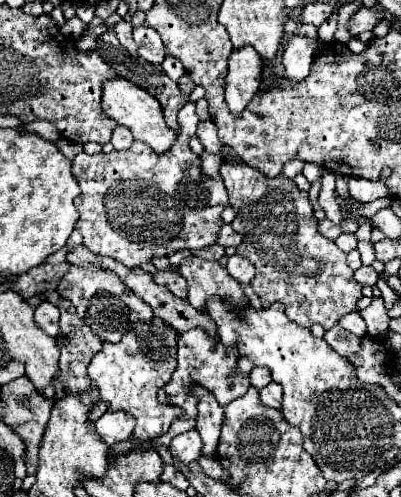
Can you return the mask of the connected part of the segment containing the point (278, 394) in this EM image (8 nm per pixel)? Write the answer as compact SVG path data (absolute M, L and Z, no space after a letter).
M270 383L264 389L260 389L260 401L266 407L274 407L280 409L280 401L282 401L282 387L278 383Z

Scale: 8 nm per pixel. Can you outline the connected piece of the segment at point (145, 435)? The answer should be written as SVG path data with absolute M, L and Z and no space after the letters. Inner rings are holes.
M158 319L154 325L138 325L136 333L126 333L122 343L104 343L102 349L94 355L88 365L88 375L100 391L100 399L108 405L110 411L128 411L136 417L136 427L130 437L134 443L144 443L166 433L172 421L182 415L182 409L162 405L156 399L156 393L166 385L176 369L176 333L166 329ZM164 351L174 351L166 361L156 361L150 355L166 355Z

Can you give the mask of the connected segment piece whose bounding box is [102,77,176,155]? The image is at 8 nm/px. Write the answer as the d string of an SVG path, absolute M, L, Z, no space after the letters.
M116 77L116 79L112 79L112 81L108 81L108 83L104 85L102 111L104 111L110 119L114 119L118 125L128 127L128 129L132 131L134 139L150 145L150 149L152 149L154 153L160 153L160 155L162 155L162 153L170 151L172 145L174 145L174 141L176 141L176 131L166 125L160 103L158 103L150 93L146 93L144 89L138 89L138 85L128 83L128 81L122 79L122 77Z

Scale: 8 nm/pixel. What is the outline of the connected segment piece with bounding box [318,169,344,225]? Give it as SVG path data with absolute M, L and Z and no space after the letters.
M328 169L322 171L322 187L320 187L320 207L324 209L326 217L334 223L334 225L340 225L344 221L344 213L338 205L338 199L334 195L334 181L336 181L336 175Z

